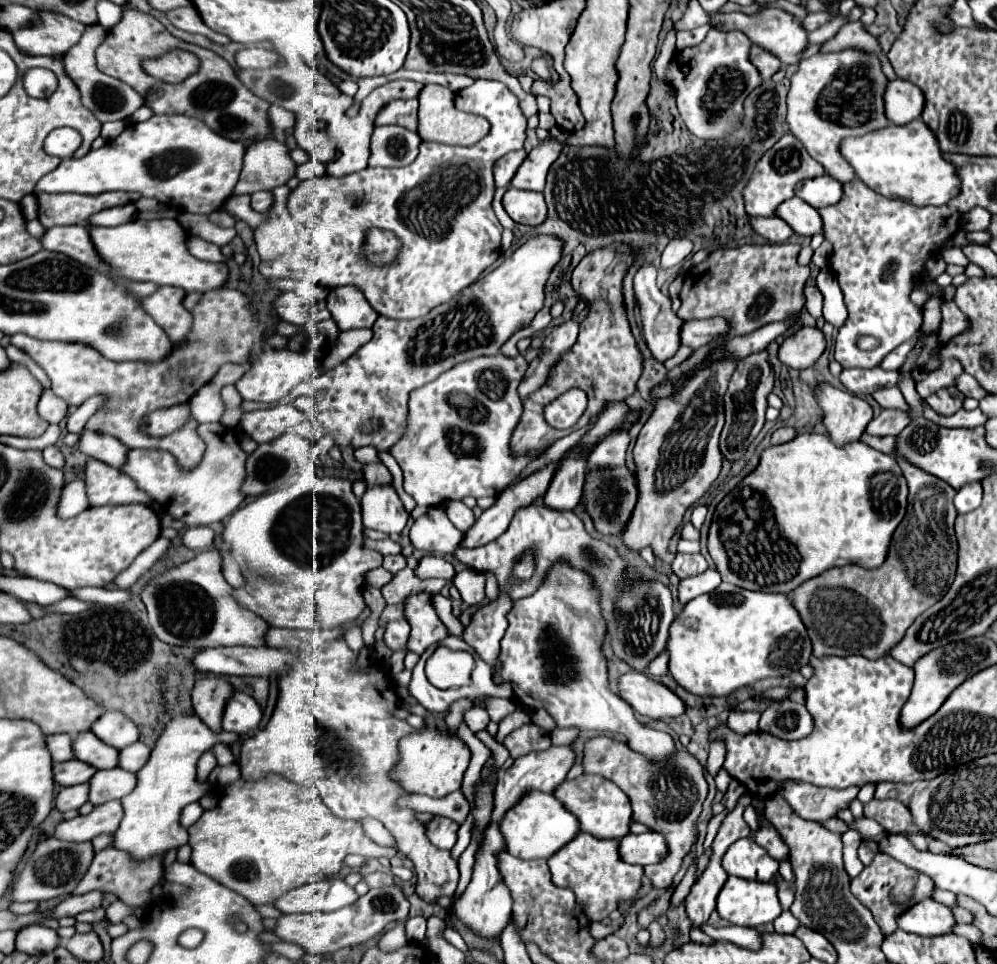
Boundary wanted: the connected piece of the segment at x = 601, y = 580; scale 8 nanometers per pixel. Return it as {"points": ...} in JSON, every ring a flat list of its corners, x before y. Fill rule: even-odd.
{"points":[[539,500,535,502,535,506,529,506,529,510,519,510,511,526,499,538,495,538,495,542,477,548,459,548,453,556,467,568,473,568,477,572,491,572,497,578,499,588,505,590,513,602,527,598,539,586,543,586,547,572,553,568,553,564,567,562,569,566,583,570,595,582,593,586,599,594,601,616,607,622,611,650,619,660,627,662,637,672,645,672,649,662,665,650,669,626,675,618,669,586,659,580,629,578,627,562,621,552,615,546,589,536,583,522,573,512,547,510,543,506,543,500],[527,550,533,552,535,574,529,580,519,580,513,576,513,568]]}

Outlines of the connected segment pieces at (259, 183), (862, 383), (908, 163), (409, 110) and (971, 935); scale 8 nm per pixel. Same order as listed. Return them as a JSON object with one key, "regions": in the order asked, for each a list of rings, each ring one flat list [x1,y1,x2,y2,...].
{"regions":[[[267,138,253,142,243,160,241,178,235,186,235,194,253,194,259,190,273,190,287,184,295,176,297,164,289,158,285,144]],[[871,368,871,370,843,370,841,382,851,394,873,394,879,388,895,386,899,380,897,370,883,370,883,368]],[[919,118,903,126,889,124,863,136,845,138,839,150,855,170,855,176,881,196,901,198,915,206,939,206,959,192,955,168,943,160,935,134]],[[399,99,393,100,391,104,383,106,383,110,379,110,375,124,401,124,407,130,418,131,418,100,417,99]],[[955,924,953,932,959,934,959,936,969,938,971,942,977,942,979,944,979,930,975,930,975,926,971,926,971,924]]]}

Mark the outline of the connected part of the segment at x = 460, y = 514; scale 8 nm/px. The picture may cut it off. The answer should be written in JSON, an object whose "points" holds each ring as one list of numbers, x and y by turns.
{"points":[[449,502,445,506,445,514,453,525,461,530,467,531,475,523,475,514,473,510,469,510,463,502]]}

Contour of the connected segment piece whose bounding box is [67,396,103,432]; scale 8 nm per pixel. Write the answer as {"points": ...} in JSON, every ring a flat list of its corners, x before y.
{"points":[[93,396,87,402,83,402,69,418,67,418,67,428,69,432,81,432,87,424,87,420,91,418,91,414,95,414,97,406,103,404,103,396]]}

